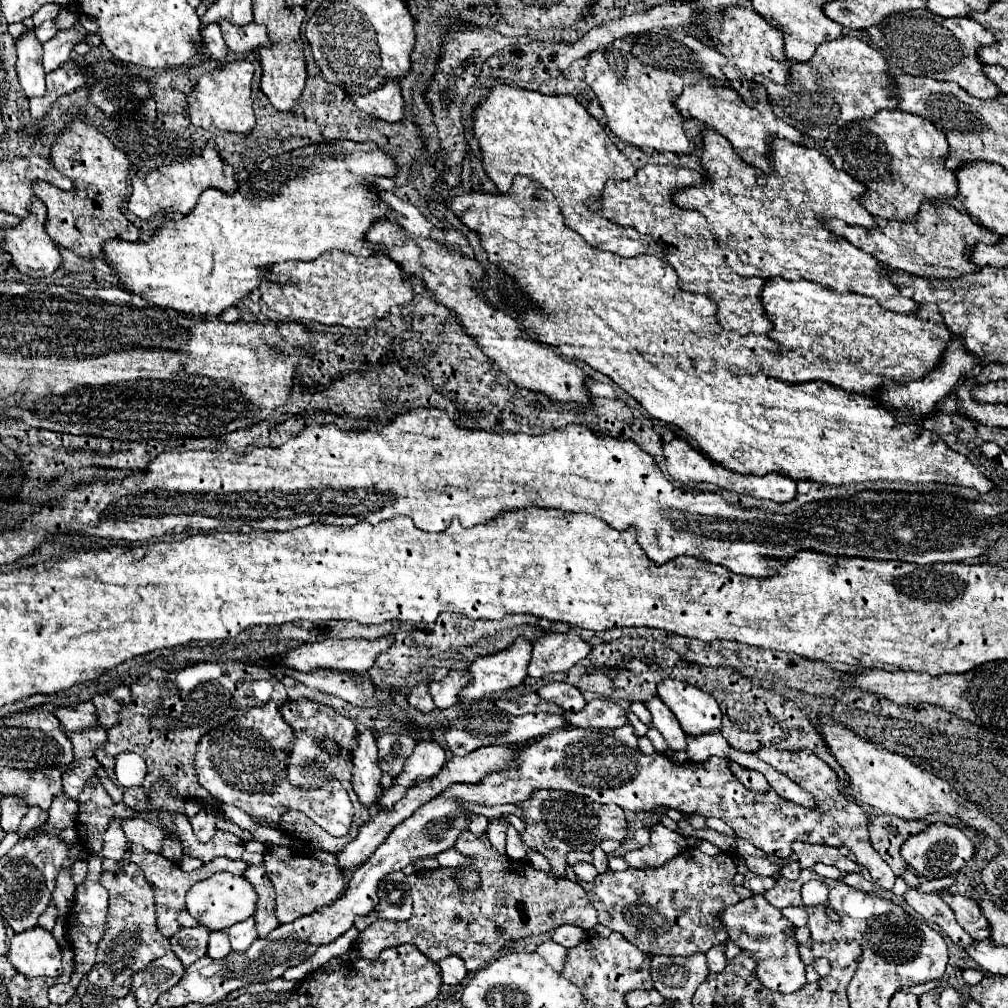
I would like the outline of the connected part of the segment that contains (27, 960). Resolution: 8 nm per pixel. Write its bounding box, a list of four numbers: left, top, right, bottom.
[7,927,63,977]

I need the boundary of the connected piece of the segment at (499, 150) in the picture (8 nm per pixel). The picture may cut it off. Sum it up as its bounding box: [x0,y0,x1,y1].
[473,83,665,259]

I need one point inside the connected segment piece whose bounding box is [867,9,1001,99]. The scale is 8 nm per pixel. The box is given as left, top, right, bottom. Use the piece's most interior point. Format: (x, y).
(921, 44)

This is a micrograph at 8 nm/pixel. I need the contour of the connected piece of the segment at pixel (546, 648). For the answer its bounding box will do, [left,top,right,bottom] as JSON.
[527,633,589,679]

